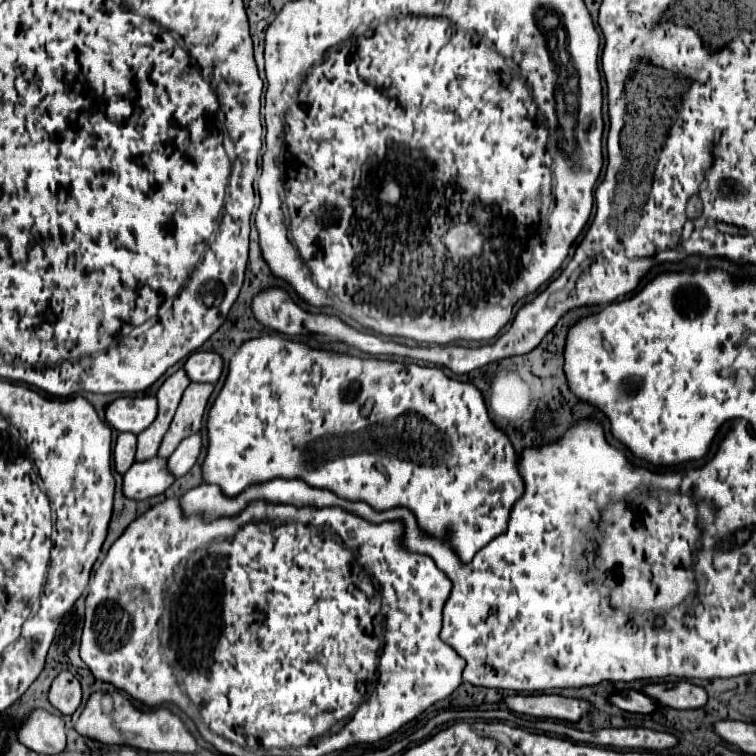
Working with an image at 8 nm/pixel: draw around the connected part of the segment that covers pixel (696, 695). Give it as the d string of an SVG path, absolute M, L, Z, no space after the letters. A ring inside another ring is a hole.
M680 680L678 684L670 684L670 682L650 684L642 692L656 698L662 706L670 706L676 710L696 710L696 708L704 708L708 702L706 690L686 680Z

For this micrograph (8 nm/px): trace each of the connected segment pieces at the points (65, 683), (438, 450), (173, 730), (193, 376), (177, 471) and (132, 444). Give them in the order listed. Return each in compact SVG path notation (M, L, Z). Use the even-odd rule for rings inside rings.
M60 672L60 676L56 676L56 680L50 686L48 700L60 714L74 714L82 702L80 682L70 672Z
M266 334L242 344L242 348L230 360L230 372L224 388L220 390L214 406L208 416L208 454L204 460L204 482L220 484L228 496L236 496L248 488L248 484L280 478L302 478L306 484L314 488L328 488L346 500L364 500L372 504L376 510L392 508L396 504L404 504L416 512L416 520L420 520L420 528L424 528L432 536L442 536L450 530L450 542L462 562L470 562L474 554L484 548L492 538L502 534L508 526L508 512L512 504L522 496L522 480L516 468L516 452L504 432L500 432L486 410L484 398L474 384L464 384L444 376L438 368L420 368L416 364L398 364L398 362L382 362L382 360L360 360L346 354L334 354L324 350L310 350L306 344L290 342L280 334Z
M94 692L90 696L86 708L82 710L82 714L80 714L80 718L78 718L76 726L74 726L80 736L90 738L90 740L98 740L102 744L126 744L126 746L140 748L140 750L146 750L146 752L194 754L196 740L184 728L182 720L178 716L174 716L172 712L168 712L166 708L142 712L142 710L134 708L124 694L116 692L116 694L112 694L112 712L104 712L100 698L102 698L102 694L100 692ZM126 732L130 736L124 736Z
M194 352L188 356L184 370L192 382L212 382L216 384L224 370L224 360L216 352Z
M192 434L192 436L184 438L184 442L180 442L176 452L168 458L170 472L176 478L184 476L196 464L200 452L202 452L202 436L200 434Z
M122 432L118 434L116 446L114 446L114 466L120 474L126 474L126 470L134 464L136 454L136 434Z

